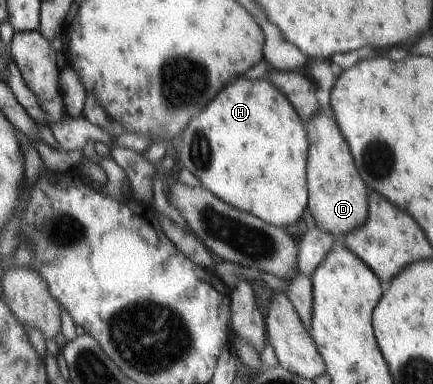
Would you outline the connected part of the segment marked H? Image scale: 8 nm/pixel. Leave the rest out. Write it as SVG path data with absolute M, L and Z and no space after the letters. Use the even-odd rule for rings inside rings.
M243 76L243 78L237 80L235 84L227 86L227 88L219 94L219 98L215 98L215 102L211 102L211 106L207 106L205 112L203 112L199 118L195 118L195 120L191 122L189 128L187 128L184 133L184 139L177 144L184 166L202 181L203 186L207 187L216 195L219 195L219 198L238 207L239 210L256 214L263 220L270 222L273 226L291 226L291 224L295 224L295 222L303 216L303 212L305 212L305 208L307 208L307 187L309 186L307 180L305 180L305 158L309 158L310 154L309 136L305 136L305 128L303 128L303 124L301 124L301 120L299 120L295 108L293 108L291 103L287 102L287 98L271 84L271 80L268 77L261 80L249 80L249 78Z

